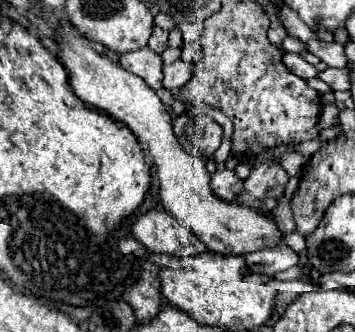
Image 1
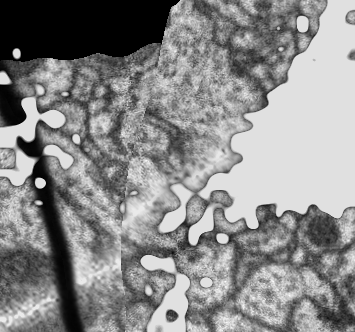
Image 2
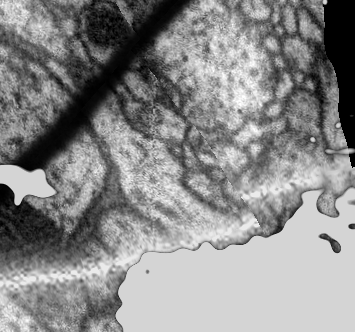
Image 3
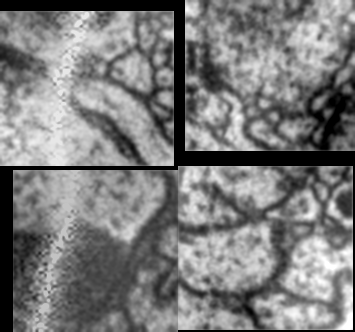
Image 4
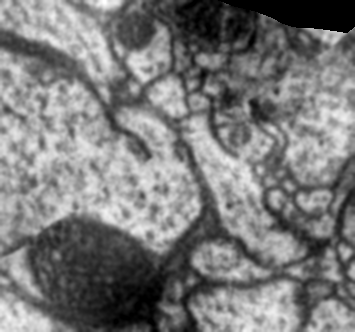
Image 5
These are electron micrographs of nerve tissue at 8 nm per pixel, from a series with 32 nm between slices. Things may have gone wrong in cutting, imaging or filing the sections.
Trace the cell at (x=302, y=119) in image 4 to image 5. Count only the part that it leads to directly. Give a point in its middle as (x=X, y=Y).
(x=314, y=199)

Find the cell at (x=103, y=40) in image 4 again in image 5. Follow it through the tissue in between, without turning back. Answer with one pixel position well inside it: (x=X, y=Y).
(x=141, y=43)

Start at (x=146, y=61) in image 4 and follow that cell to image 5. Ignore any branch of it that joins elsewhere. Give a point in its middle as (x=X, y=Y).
(x=169, y=95)

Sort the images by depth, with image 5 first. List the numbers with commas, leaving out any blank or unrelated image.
5, 4, 3, 2, 1

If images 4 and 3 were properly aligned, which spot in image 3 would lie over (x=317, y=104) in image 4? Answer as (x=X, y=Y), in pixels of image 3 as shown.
(x=246, y=138)

